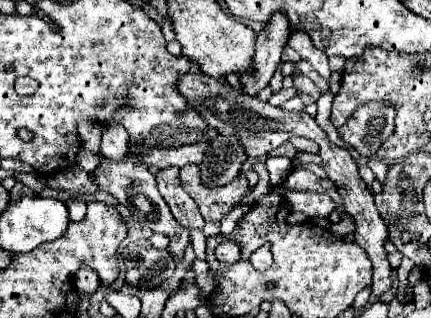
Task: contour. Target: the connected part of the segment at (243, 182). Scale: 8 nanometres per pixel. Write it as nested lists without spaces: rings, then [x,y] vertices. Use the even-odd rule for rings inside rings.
[[[184,165],[180,169],[180,181],[186,193],[198,203],[202,217],[212,223],[222,221],[232,211],[232,207],[238,205],[238,201],[250,193],[246,177],[236,177],[232,183],[222,187],[204,185],[200,181],[198,165]]]

